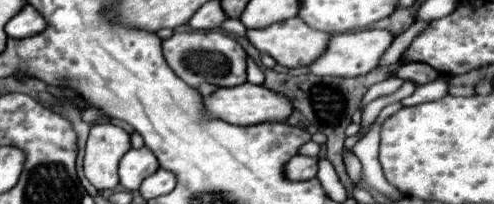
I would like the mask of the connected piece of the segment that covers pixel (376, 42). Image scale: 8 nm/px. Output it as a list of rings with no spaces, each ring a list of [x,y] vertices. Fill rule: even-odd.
[[[365,29],[365,31],[333,35],[325,55],[321,55],[321,59],[317,59],[309,69],[315,75],[337,75],[337,77],[367,75],[379,65],[383,53],[389,49],[391,43],[393,43],[393,33],[387,29]]]

